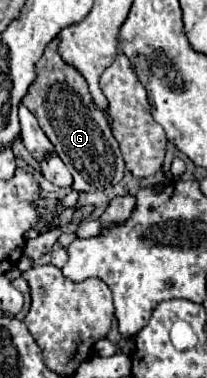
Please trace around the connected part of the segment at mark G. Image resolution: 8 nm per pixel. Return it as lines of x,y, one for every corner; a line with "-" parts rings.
59,37
47,45
41,61
37,63
35,81
29,85
23,103
37,117
41,129
53,143
55,153
71,171
75,191
103,191
123,179
125,163
119,143
113,137
109,117
93,103
83,75
61,59

